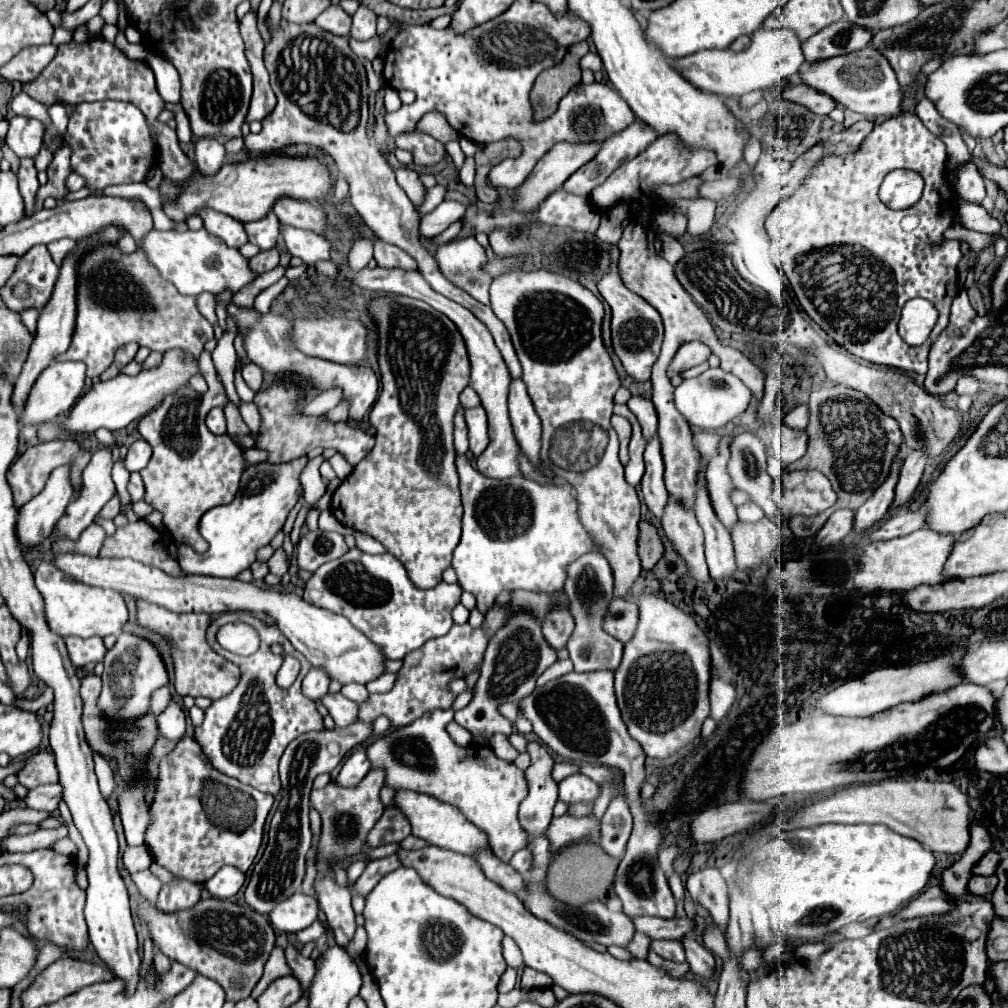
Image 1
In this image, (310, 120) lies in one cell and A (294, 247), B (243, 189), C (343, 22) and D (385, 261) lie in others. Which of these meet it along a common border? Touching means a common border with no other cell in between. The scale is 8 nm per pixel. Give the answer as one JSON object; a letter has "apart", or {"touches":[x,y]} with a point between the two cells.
{"A":"apart","B":{"touches":[265,152]},"C":{"touches":[329,31]},"D":{"touches":[401,249]}}

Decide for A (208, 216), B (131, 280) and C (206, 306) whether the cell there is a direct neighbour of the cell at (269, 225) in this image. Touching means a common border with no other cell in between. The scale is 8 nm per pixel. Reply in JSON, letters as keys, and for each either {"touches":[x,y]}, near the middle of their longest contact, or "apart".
{"A":{"touches":[245,231]},"B":"apart","C":"apart"}

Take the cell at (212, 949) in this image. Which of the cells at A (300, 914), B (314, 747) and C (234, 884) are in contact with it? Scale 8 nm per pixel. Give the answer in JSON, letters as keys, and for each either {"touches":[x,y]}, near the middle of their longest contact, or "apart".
{"A":{"touches":[271,923]},"B":{"touches":[255,910]},"C":{"touches":[221,898]}}

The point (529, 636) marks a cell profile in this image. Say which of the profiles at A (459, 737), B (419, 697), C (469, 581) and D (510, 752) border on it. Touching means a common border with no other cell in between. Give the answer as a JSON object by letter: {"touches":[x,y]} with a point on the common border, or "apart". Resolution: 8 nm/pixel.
{"A":{"touches":[464,727]},"B":{"touches":[502,627]},"C":"apart","D":{"touches":[496,733]}}

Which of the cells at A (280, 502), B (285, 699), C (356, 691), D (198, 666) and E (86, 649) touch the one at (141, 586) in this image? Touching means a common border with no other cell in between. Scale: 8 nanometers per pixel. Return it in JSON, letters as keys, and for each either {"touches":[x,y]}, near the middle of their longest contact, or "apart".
{"A":{"touches":[208,575]},"B":{"touches":[291,642]},"C":{"touches":[355,682]},"D":{"touches":[172,611]},"E":"apart"}

